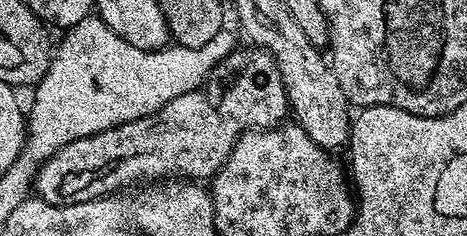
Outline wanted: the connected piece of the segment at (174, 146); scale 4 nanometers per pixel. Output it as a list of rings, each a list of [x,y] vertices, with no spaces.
[[[246,44],[243,50],[242,47],[235,48],[220,64],[216,64],[216,68],[212,68],[210,75],[195,90],[176,96],[176,100],[168,100],[164,108],[128,124],[72,140],[72,144],[60,148],[60,152],[52,155],[38,169],[32,190],[43,202],[67,206],[73,202],[104,198],[107,194],[116,194],[151,180],[170,180],[174,177],[180,180],[210,180],[226,163],[240,135],[247,130],[268,130],[271,126],[285,123],[287,118],[286,88],[276,60],[267,50]]]

